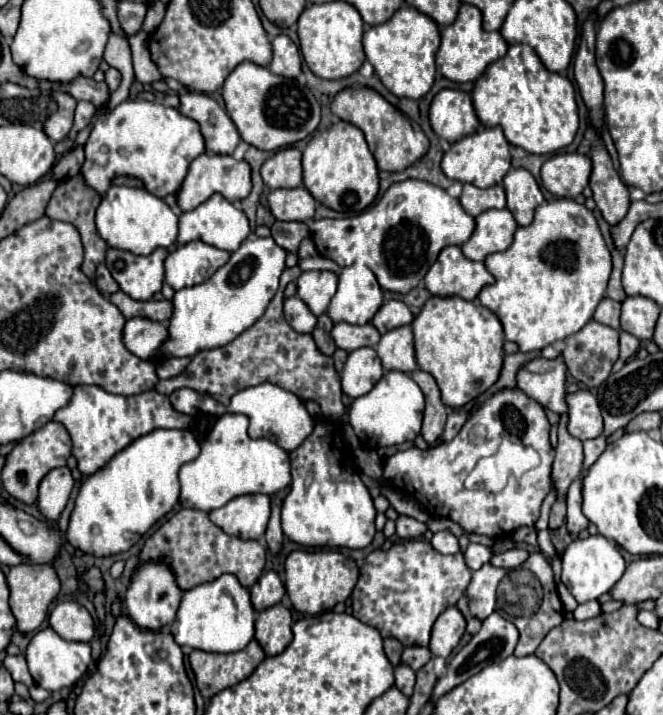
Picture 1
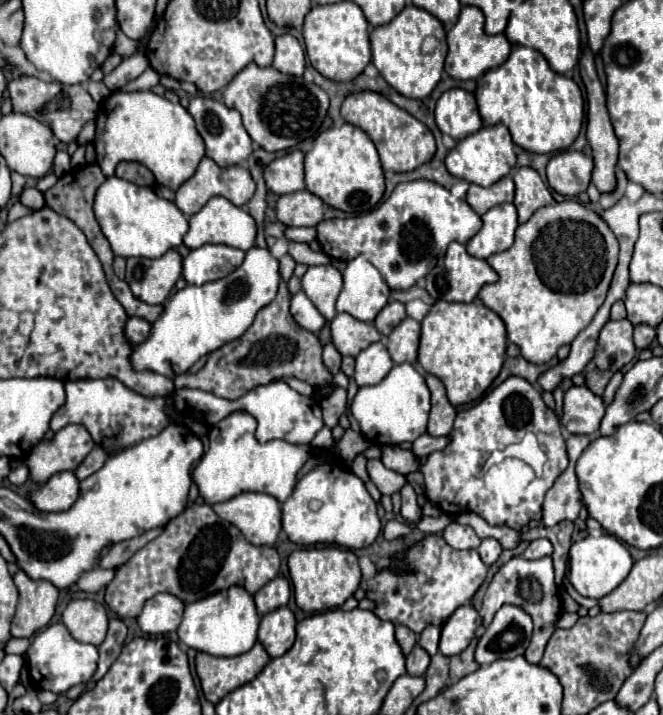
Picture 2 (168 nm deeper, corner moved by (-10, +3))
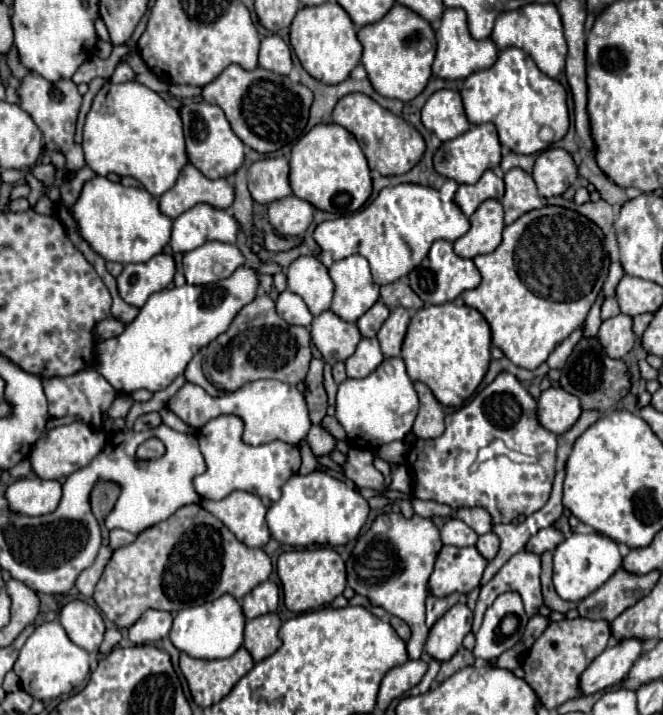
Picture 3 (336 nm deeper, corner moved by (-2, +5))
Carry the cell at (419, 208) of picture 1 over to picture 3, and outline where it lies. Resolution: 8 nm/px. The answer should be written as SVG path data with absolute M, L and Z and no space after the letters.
M402 183L396 187L386 187L378 193L378 197L366 205L364 209L348 215L348 217L338 217L334 221L324 221L316 227L314 231L314 241L320 245L322 251L332 253L332 257L338 259L346 259L354 253L362 255L368 259L370 269L372 269L372 277L374 283L378 285L388 285L394 283L396 279L408 275L408 271L412 271L412 267L416 267L416 263L420 263L420 259L424 259L424 255L428 255L428 247L438 241L450 241L454 243L458 237L462 237L470 227L468 217L460 211L460 207L456 203L442 203L440 195L436 189L432 187L424 187L424 185L412 185L412 183Z

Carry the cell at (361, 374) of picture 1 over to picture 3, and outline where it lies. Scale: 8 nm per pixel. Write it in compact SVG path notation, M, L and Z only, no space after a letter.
M362 339L354 355L346 359L346 373L348 377L368 377L382 363L382 359L378 339Z

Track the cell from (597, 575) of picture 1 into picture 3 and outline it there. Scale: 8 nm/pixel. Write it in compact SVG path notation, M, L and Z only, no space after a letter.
M572 533L564 543L554 549L554 589L566 599L578 603L580 599L594 593L600 585L604 585L610 575L620 569L622 555L618 551L618 543L600 533Z

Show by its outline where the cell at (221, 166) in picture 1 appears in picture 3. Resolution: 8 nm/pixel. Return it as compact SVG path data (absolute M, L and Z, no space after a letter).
M188 163L176 185L160 197L160 211L170 219L176 219L198 203L208 203L214 209L228 209L234 199L234 189L226 179L208 179L192 163Z

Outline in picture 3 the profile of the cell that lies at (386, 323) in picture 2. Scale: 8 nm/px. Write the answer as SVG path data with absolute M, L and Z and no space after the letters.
M378 301L374 307L370 307L370 309L356 321L360 335L362 335L362 337L376 337L378 329L382 327L382 323L384 323L384 319L386 319L388 315L390 315L388 307L386 307L382 301Z

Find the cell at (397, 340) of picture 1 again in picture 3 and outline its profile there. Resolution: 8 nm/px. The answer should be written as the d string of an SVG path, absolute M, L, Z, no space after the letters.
M396 307L394 311L390 311L390 317L384 321L384 325L378 331L378 341L384 357L400 355L408 323L410 323L410 315L404 307Z

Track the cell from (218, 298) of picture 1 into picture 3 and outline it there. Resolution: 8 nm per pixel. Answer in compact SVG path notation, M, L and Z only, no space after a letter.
M242 265L224 281L210 285L182 285L152 293L140 307L136 319L128 323L118 337L96 343L94 369L120 395L130 395L138 389L148 389L150 393L162 391L184 373L188 361L202 347L230 327L240 307L248 305L256 297L256 289L256 271Z

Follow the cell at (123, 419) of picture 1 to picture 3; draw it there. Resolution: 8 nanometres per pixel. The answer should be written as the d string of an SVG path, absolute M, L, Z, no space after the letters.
M82 369L68 377L50 377L50 379L44 377L42 387L48 399L50 417L80 417L88 425L100 425L104 421L104 413L118 395L114 387L94 369Z

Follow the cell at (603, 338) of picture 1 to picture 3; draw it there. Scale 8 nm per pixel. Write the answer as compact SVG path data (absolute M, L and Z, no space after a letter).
M620 313L604 321L598 331L598 339L600 343L604 343L604 349L608 351L608 355L612 355L612 359L622 359L638 339L632 331L632 317Z

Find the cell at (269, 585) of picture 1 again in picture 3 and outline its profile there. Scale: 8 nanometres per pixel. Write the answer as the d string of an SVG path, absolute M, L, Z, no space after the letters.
M272 581L260 583L242 599L242 611L246 619L274 613L276 607L278 607L278 587Z

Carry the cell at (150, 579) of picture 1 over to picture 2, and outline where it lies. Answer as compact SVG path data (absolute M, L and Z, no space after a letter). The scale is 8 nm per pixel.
M158 593L150 597L138 615L138 625L148 635L166 635L176 631L182 621L184 601L172 593Z

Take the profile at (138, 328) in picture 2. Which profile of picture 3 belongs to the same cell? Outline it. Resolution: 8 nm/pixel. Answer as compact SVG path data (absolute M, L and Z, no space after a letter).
M102 319L96 327L94 327L94 335L98 341L104 341L104 339L110 339L110 337L116 337L120 335L120 331L124 331L124 323L120 323L118 319Z

